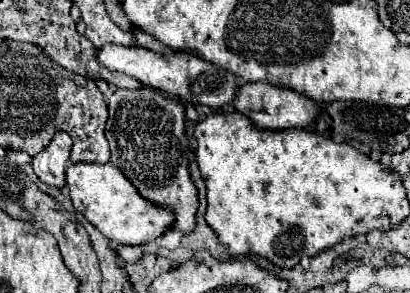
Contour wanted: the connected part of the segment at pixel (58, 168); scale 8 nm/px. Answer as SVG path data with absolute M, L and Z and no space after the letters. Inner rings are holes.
M57 131L49 147L33 157L35 175L49 187L63 189L65 187L65 167L69 163L71 153L71 137L65 131Z

